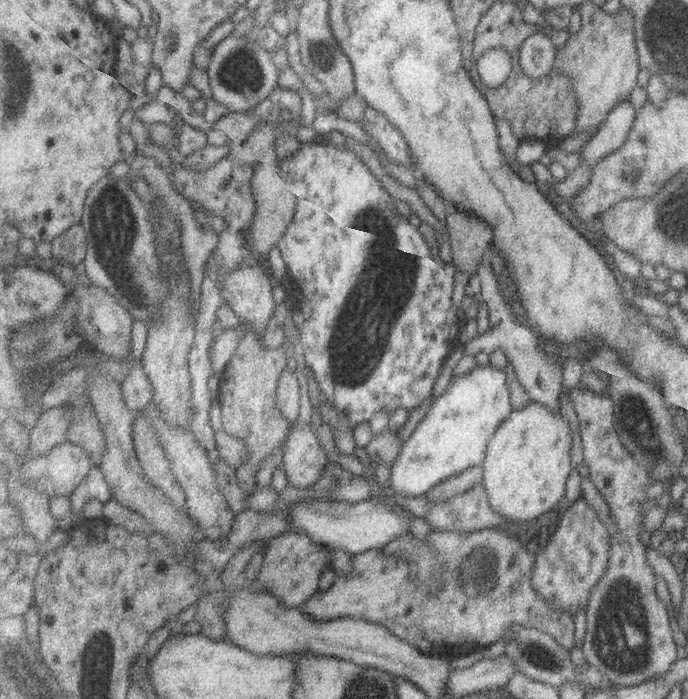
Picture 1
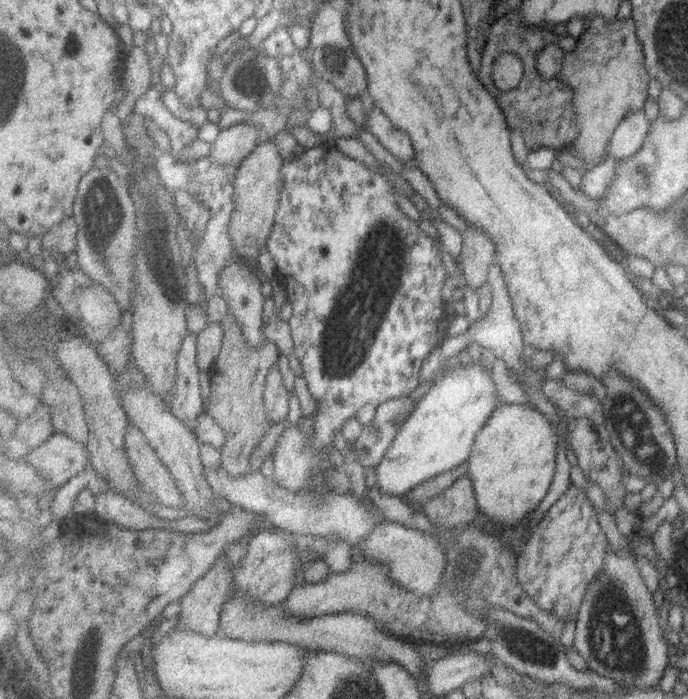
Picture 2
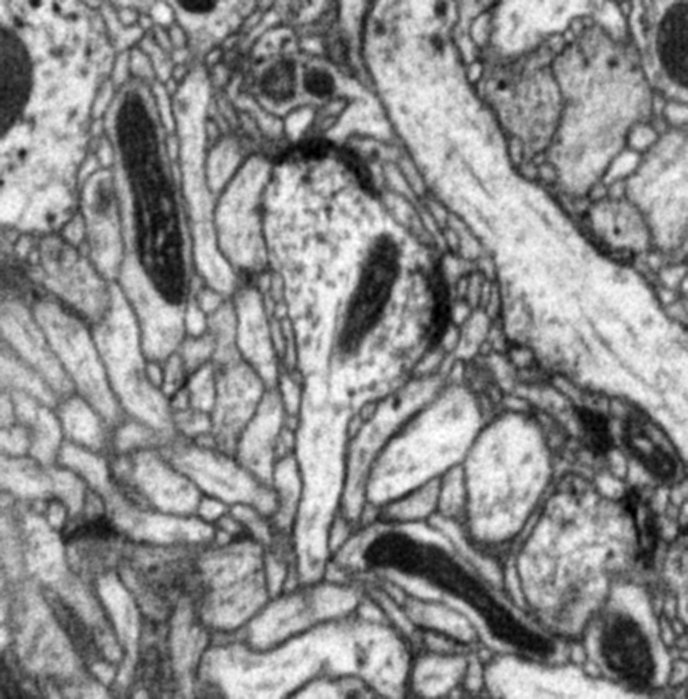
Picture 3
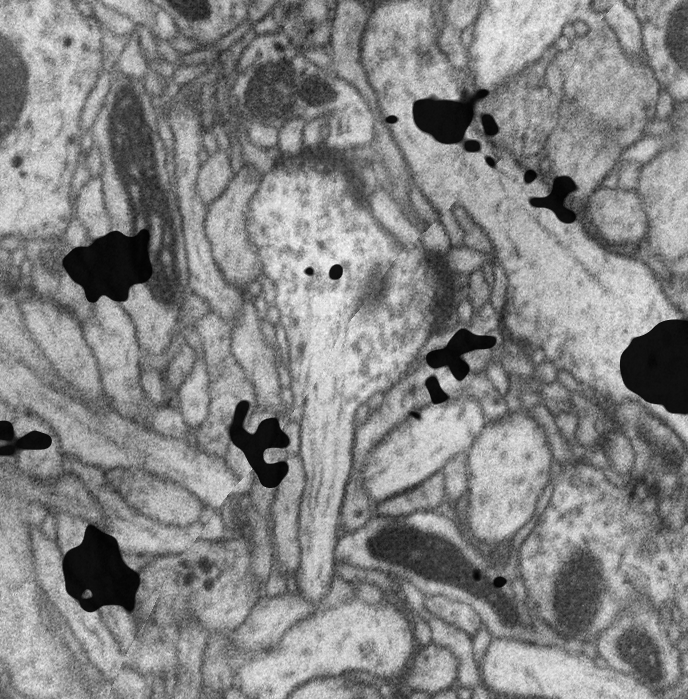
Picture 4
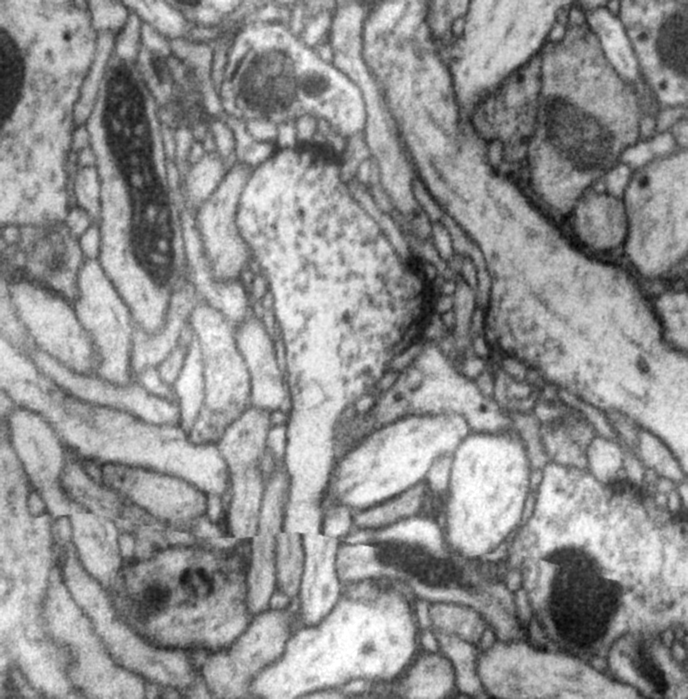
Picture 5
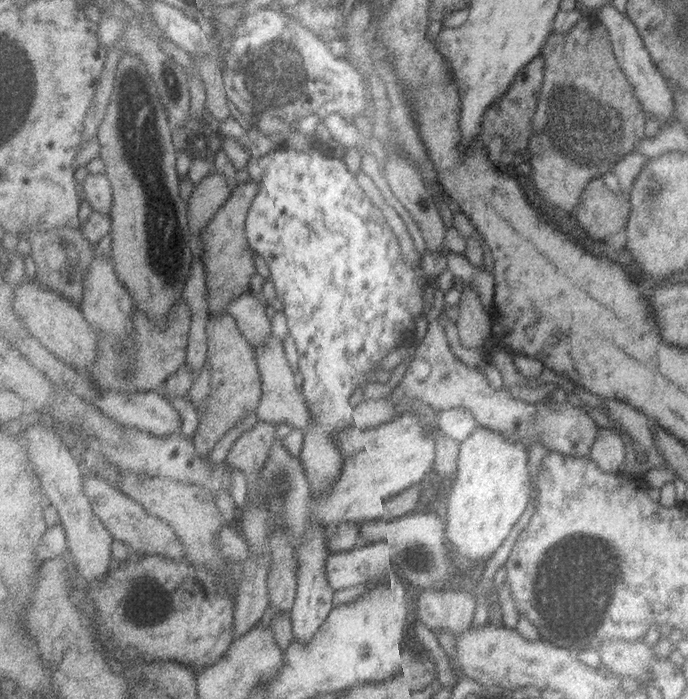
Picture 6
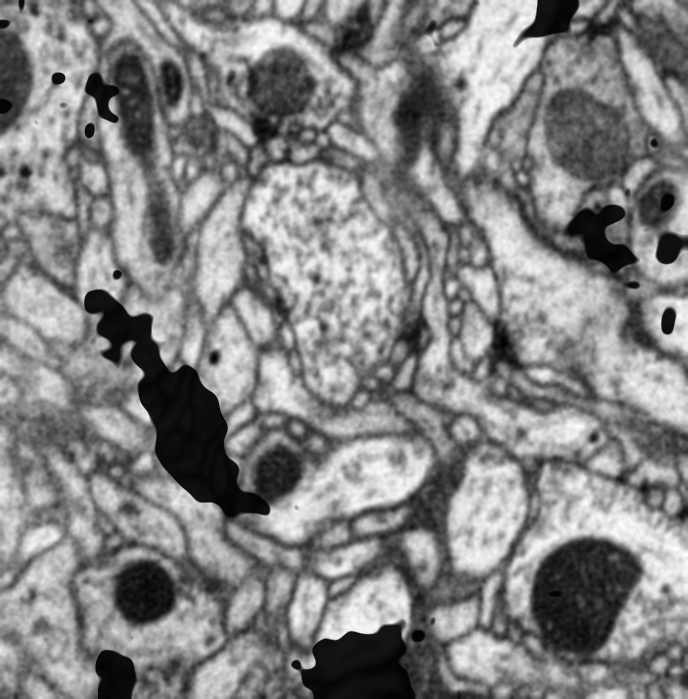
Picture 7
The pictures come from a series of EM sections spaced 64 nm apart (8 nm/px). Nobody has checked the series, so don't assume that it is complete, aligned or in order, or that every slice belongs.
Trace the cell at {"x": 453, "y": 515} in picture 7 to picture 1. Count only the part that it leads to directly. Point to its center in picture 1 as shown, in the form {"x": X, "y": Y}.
{"x": 526, "y": 471}

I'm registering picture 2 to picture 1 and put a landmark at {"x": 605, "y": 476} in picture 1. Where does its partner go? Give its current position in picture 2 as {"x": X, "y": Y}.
{"x": 594, "y": 469}

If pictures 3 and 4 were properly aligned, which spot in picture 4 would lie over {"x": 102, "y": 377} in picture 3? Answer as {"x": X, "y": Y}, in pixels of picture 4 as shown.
{"x": 96, "y": 385}

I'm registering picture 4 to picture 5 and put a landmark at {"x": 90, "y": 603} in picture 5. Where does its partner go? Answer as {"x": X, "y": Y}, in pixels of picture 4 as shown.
{"x": 75, "y": 610}

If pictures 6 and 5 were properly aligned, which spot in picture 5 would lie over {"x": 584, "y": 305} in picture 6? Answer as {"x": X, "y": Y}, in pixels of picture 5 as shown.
{"x": 578, "y": 313}

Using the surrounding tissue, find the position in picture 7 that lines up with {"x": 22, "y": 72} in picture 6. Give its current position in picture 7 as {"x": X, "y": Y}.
{"x": 19, "y": 63}

